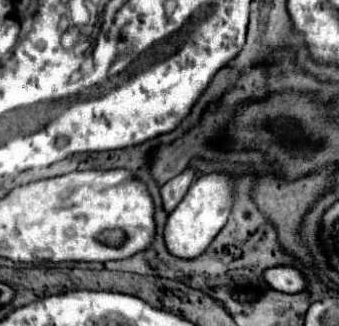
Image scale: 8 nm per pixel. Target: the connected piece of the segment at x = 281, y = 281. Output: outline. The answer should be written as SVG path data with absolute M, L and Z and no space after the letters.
M292 266L268 268L268 270L264 270L264 280L268 282L268 286L272 286L272 290L280 290L284 294L302 292L306 286L304 276L298 270L294 270Z

